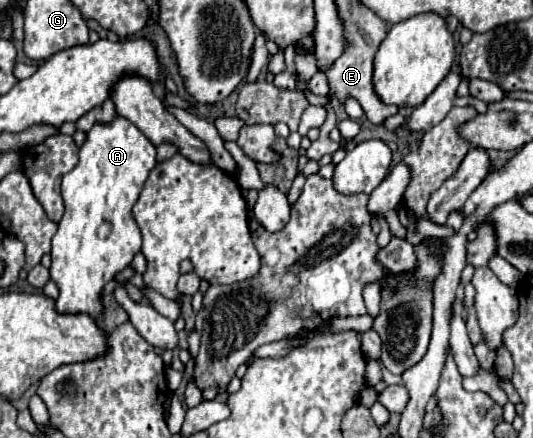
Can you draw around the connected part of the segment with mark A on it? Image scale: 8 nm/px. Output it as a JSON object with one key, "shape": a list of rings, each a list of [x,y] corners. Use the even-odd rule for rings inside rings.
{"shape":[[[116,117],[110,125],[94,125],[92,131],[88,131],[88,139],[80,147],[78,165],[62,179],[62,199],[64,199],[66,211],[52,239],[50,279],[60,289],[60,295],[56,299],[58,313],[70,313],[70,315],[86,313],[92,319],[96,319],[104,311],[104,305],[102,305],[104,285],[112,281],[120,271],[130,267],[134,255],[140,253],[142,235],[132,215],[132,207],[142,191],[144,181],[148,179],[154,167],[156,167],[156,147],[128,119]]]}

